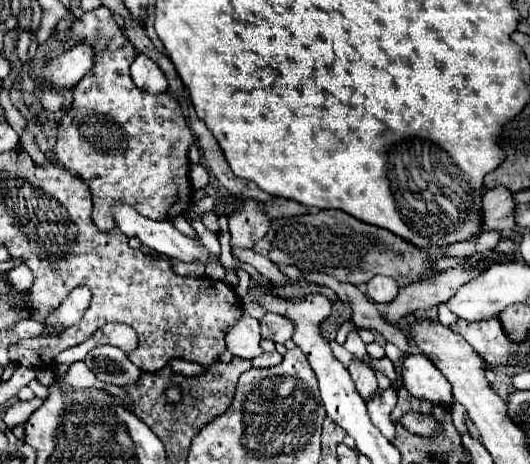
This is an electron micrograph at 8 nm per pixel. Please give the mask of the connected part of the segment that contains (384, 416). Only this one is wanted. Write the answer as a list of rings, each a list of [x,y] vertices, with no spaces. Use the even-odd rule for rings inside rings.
[[[392,387],[386,389],[386,391],[378,391],[374,395],[374,399],[370,399],[366,403],[366,407],[368,407],[368,413],[370,413],[372,423],[388,439],[388,431],[396,431],[394,421],[392,421],[392,411],[396,407],[396,391]]]

